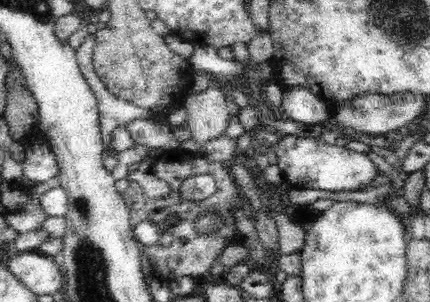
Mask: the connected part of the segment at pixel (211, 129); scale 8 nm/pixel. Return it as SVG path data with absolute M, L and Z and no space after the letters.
M210 85L197 94L188 94L183 106L187 109L187 127L191 131L191 139L204 146L207 141L212 141L225 134L230 119L230 113L226 107L228 97L221 87Z

